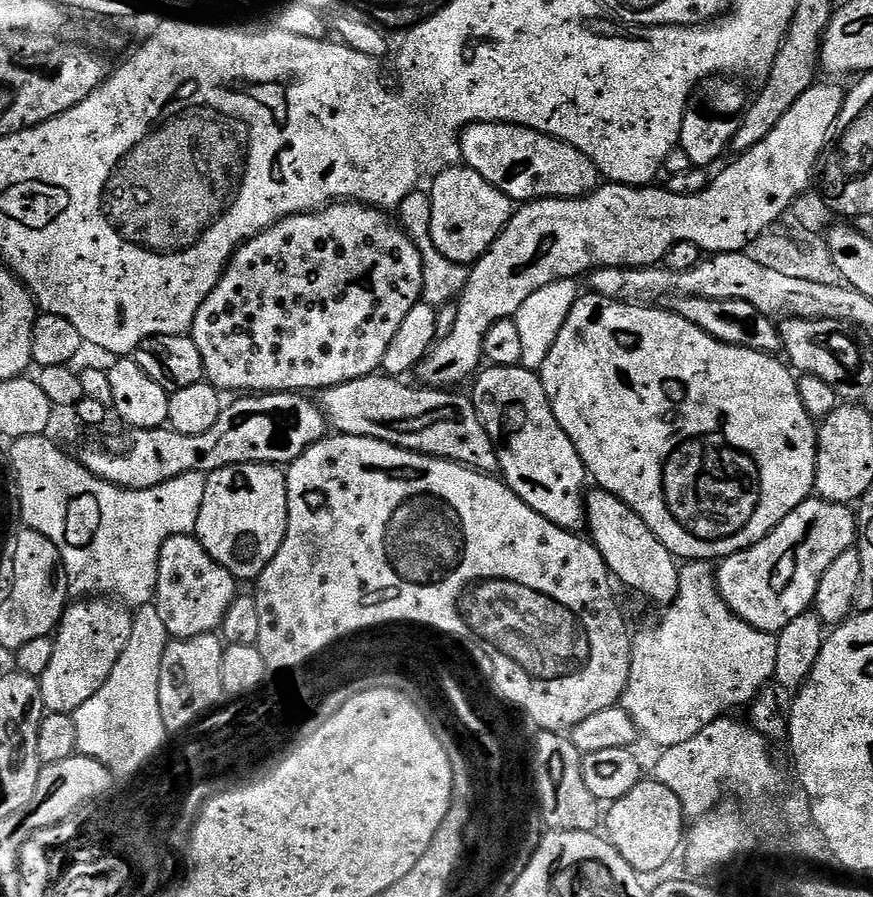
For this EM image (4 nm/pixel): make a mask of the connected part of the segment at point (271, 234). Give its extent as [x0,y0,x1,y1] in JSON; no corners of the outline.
[190,202,424,394]

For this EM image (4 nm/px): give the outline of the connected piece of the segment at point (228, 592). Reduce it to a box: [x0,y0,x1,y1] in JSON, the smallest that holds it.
[154,535,238,640]

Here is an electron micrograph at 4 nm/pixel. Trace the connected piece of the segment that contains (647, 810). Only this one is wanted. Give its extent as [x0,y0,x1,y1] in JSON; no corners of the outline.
[604,778,686,873]

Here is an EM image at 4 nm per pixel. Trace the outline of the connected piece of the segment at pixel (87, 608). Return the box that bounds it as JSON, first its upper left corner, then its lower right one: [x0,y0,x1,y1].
[38,598,132,714]

